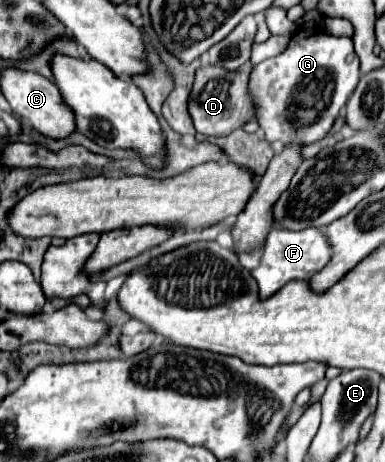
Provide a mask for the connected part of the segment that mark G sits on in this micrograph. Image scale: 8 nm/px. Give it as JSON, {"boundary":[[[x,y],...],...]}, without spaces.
{"boundary":[[[319,28],[295,30],[289,46],[279,56],[267,58],[261,64],[257,64],[251,74],[249,90],[257,106],[257,120],[263,130],[263,136],[269,142],[283,142],[283,144],[299,142],[303,146],[325,138],[339,110],[345,106],[347,98],[355,90],[357,82],[359,82],[359,58],[355,56],[351,38],[331,36]]]}

